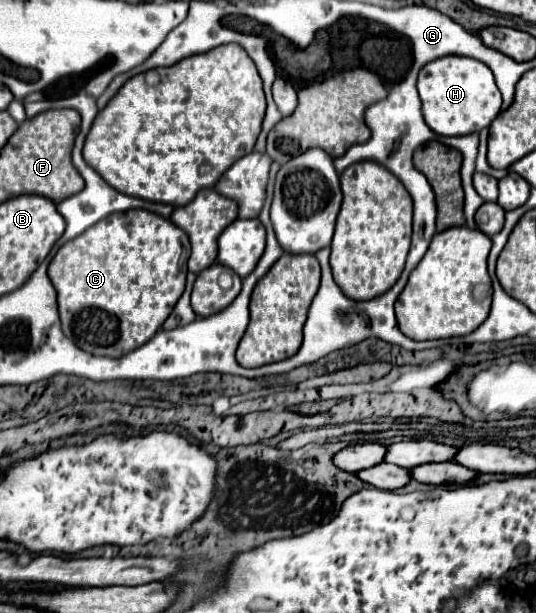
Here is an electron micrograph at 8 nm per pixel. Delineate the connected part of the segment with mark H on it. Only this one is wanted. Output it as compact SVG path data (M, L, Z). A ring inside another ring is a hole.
M444 56L420 70L418 92L426 124L440 136L466 136L488 128L502 110L502 96L490 68L474 58Z

